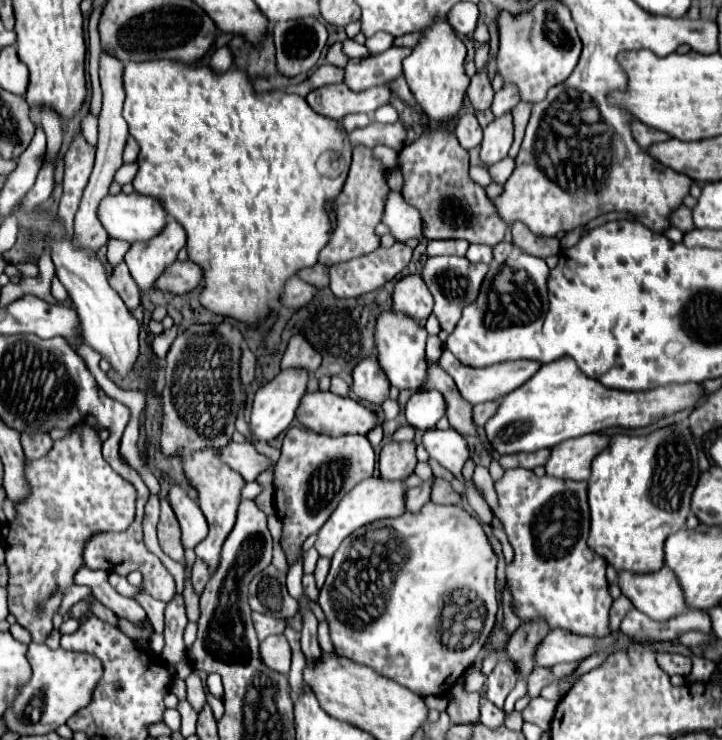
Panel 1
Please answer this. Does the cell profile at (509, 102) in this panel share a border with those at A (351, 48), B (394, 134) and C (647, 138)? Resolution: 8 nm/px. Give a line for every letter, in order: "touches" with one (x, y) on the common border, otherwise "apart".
A: apart
B: apart
C: apart

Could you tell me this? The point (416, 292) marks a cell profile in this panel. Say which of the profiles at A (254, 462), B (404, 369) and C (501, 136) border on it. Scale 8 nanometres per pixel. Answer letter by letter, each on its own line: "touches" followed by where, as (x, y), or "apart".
A: apart
B: touches (406, 315)
C: apart

